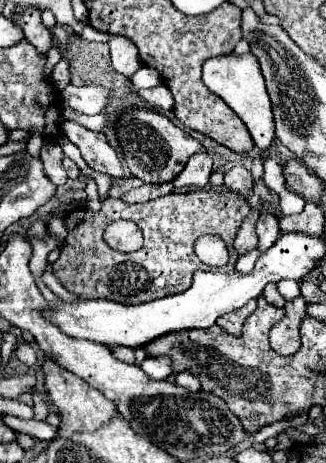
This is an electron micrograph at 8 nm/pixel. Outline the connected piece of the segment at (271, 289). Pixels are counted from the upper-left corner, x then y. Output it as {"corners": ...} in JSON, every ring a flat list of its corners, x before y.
{"corners":[[267,284,265,290,263,290,263,296,265,296,265,300,267,300,269,304,273,304,273,306,277,306,277,308,283,308,283,306,285,306,285,300,283,300,283,296,277,292,277,286,275,286,275,284]]}

